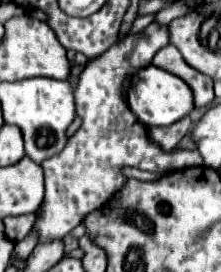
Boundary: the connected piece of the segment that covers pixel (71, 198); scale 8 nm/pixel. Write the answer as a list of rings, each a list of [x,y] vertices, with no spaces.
[[[151,23],[145,31],[127,35],[97,59],[89,59],[79,73],[73,97],[77,115],[83,119],[83,125],[59,155],[41,163],[45,171],[45,197],[41,203],[41,213],[33,225],[37,243],[63,239],[73,227],[81,223],[87,213],[101,207],[103,201],[107,201],[125,183],[125,177],[121,175],[121,167],[125,165],[151,173],[167,173],[173,169],[203,165],[203,157],[197,149],[163,151],[149,137],[147,127],[137,121],[135,113],[131,113],[131,107],[127,105],[127,79],[135,77],[143,67],[151,65],[153,55],[167,43],[167,27]]]

